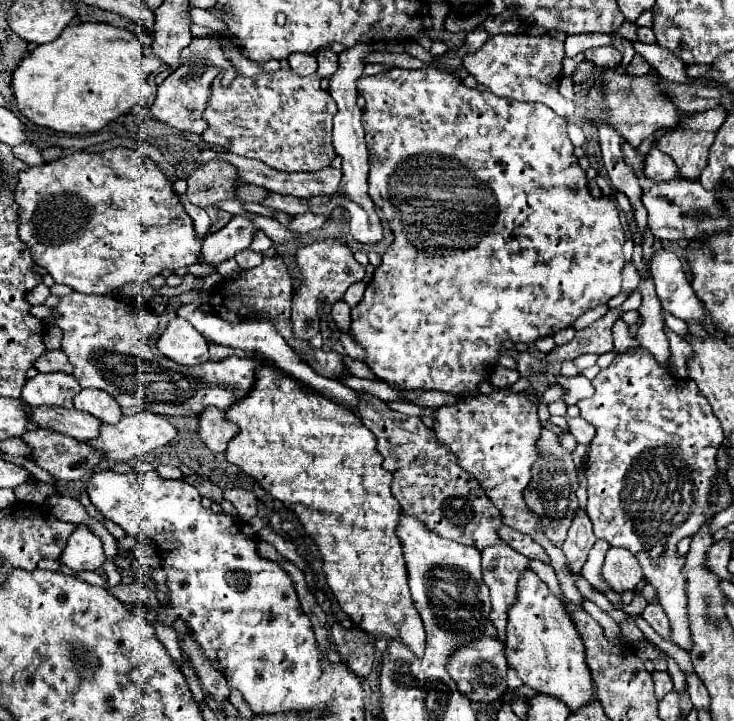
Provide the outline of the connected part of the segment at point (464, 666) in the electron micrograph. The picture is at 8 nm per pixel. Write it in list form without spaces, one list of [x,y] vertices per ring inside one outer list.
[[[481,637],[479,641],[469,643],[467,647],[459,649],[451,661],[449,661],[449,675],[457,683],[457,689],[473,703],[483,703],[489,705],[497,701],[507,685],[507,669],[509,663],[505,659],[505,647],[501,641],[493,637]]]

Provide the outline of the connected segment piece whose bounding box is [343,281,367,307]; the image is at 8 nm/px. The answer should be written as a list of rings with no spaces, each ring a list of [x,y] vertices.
[[[363,281],[355,283],[353,287],[349,287],[349,289],[345,291],[345,297],[343,297],[343,299],[345,299],[345,301],[351,305],[351,307],[353,307],[353,305],[357,305],[357,303],[361,301],[361,297],[363,297],[363,291],[365,291],[365,287],[367,287],[367,285],[365,285]]]

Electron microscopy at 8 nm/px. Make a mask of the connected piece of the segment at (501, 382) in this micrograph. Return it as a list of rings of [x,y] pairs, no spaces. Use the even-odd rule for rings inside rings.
[[[495,367],[491,377],[489,377],[489,383],[495,385],[495,387],[507,387],[507,385],[513,385],[517,379],[519,379],[519,373],[515,369]]]

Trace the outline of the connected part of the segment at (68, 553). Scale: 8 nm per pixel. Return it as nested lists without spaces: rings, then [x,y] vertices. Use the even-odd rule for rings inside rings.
[[[79,523],[77,529],[71,533],[59,561],[71,569],[95,571],[105,563],[103,543],[85,523]]]

